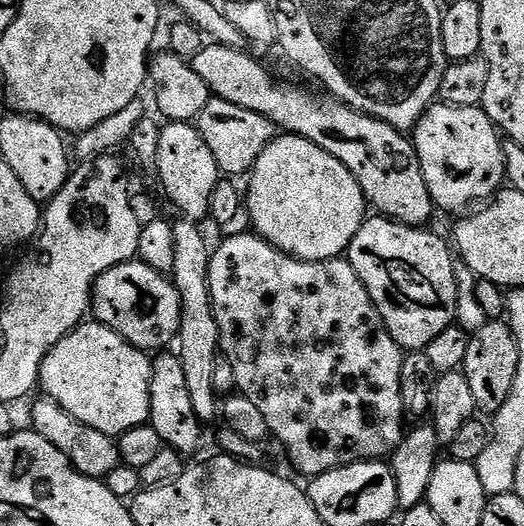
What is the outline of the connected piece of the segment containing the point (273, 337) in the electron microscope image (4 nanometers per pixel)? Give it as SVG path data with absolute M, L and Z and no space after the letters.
M248 234L248 236L231 236L218 249L211 253L209 266L209 290L211 305L219 327L219 342L222 355L231 363L231 372L235 375L238 391L249 402L261 410L267 423L267 431L272 437L276 436L287 447L291 460L304 472L307 478L319 476L343 464L353 464L357 460L377 460L394 453L405 435L403 415L405 409L401 398L401 366L403 365L404 349L389 334L383 324L381 314L375 308L375 303L369 298L369 290L357 278L357 270L345 258L333 260L298 260L295 256L286 256L280 248L273 247L268 240Z

